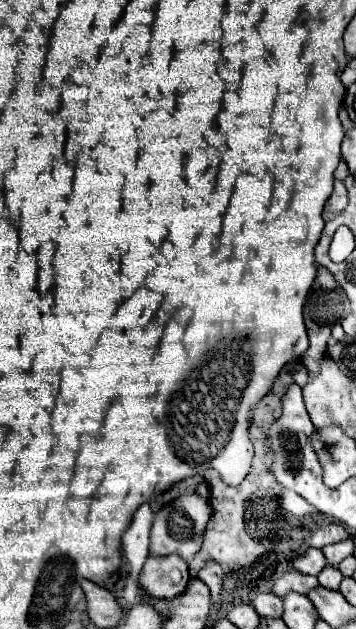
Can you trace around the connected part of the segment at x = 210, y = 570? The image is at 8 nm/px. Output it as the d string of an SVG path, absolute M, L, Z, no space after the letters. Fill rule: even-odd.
M212 560L204 564L204 568L198 572L198 578L210 588L214 600L218 600L218 594L222 588L222 576L224 576L224 570L218 564L212 564Z

